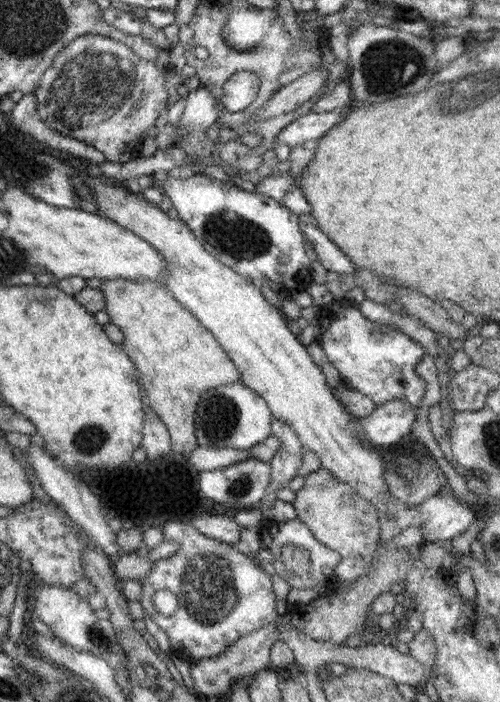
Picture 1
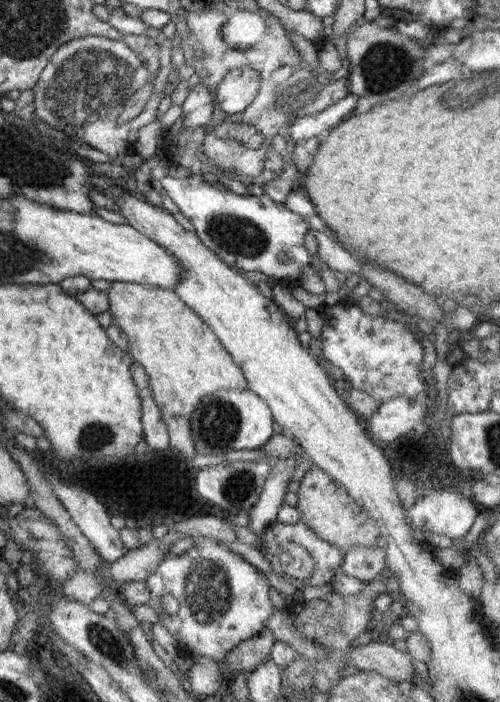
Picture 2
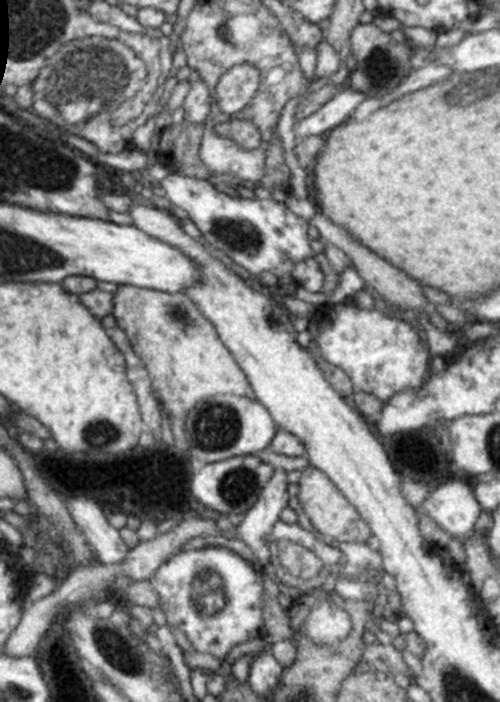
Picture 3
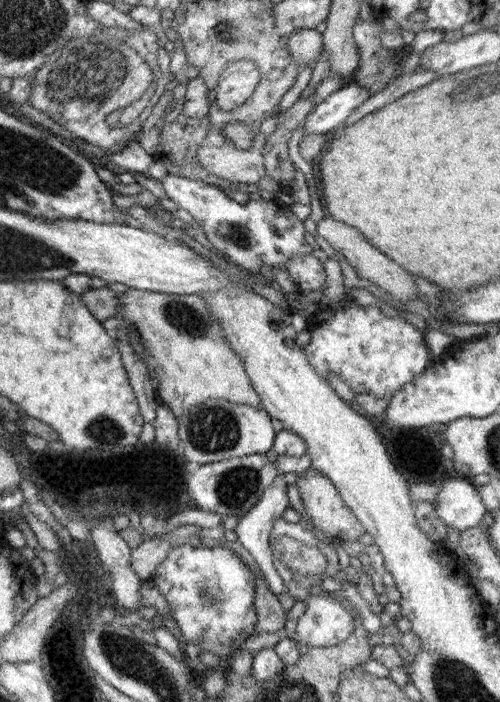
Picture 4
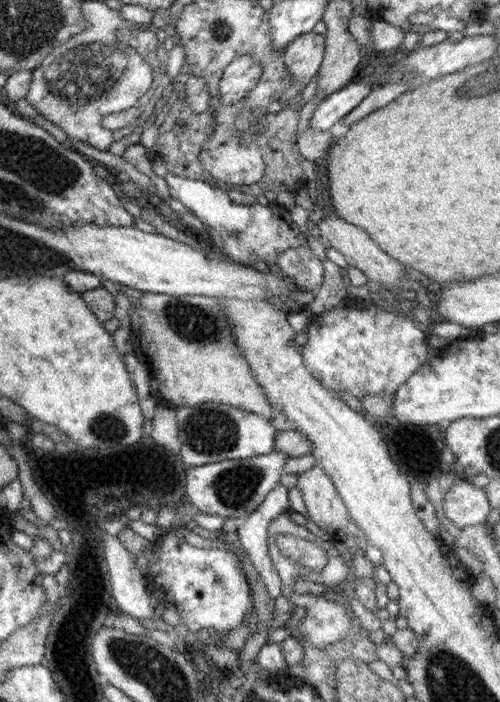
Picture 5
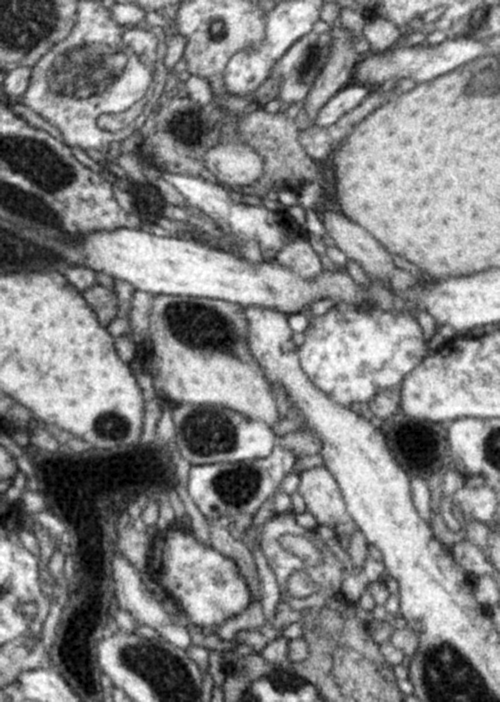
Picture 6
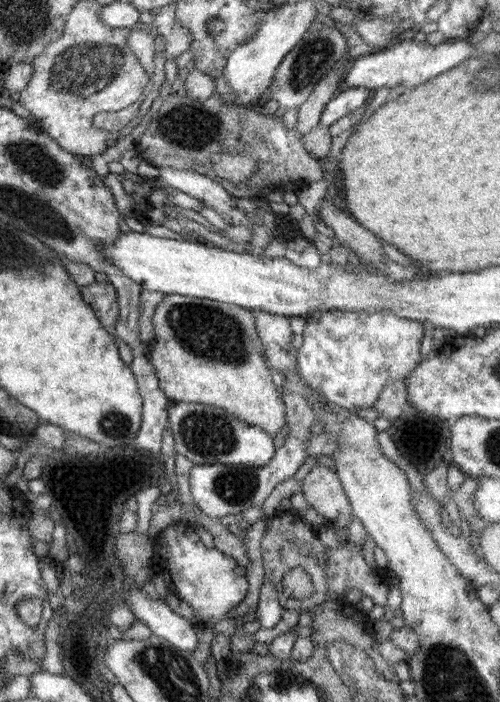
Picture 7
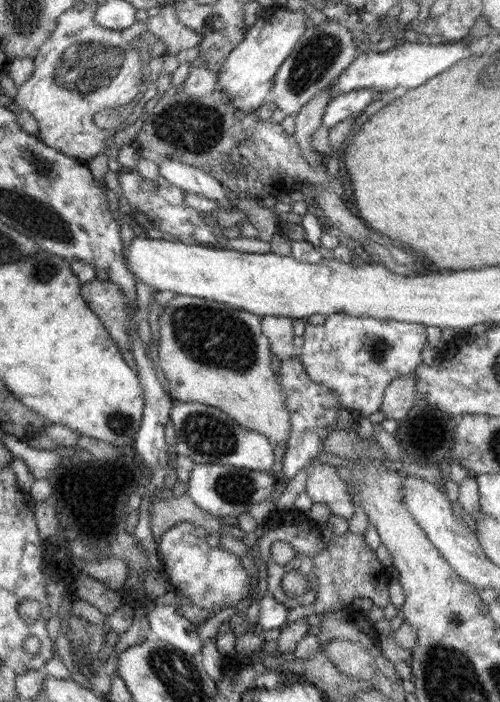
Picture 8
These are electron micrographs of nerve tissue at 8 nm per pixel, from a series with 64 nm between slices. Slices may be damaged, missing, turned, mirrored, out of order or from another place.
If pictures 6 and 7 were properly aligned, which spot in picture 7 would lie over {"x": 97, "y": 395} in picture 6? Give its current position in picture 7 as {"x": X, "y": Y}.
{"x": 97, "y": 395}

